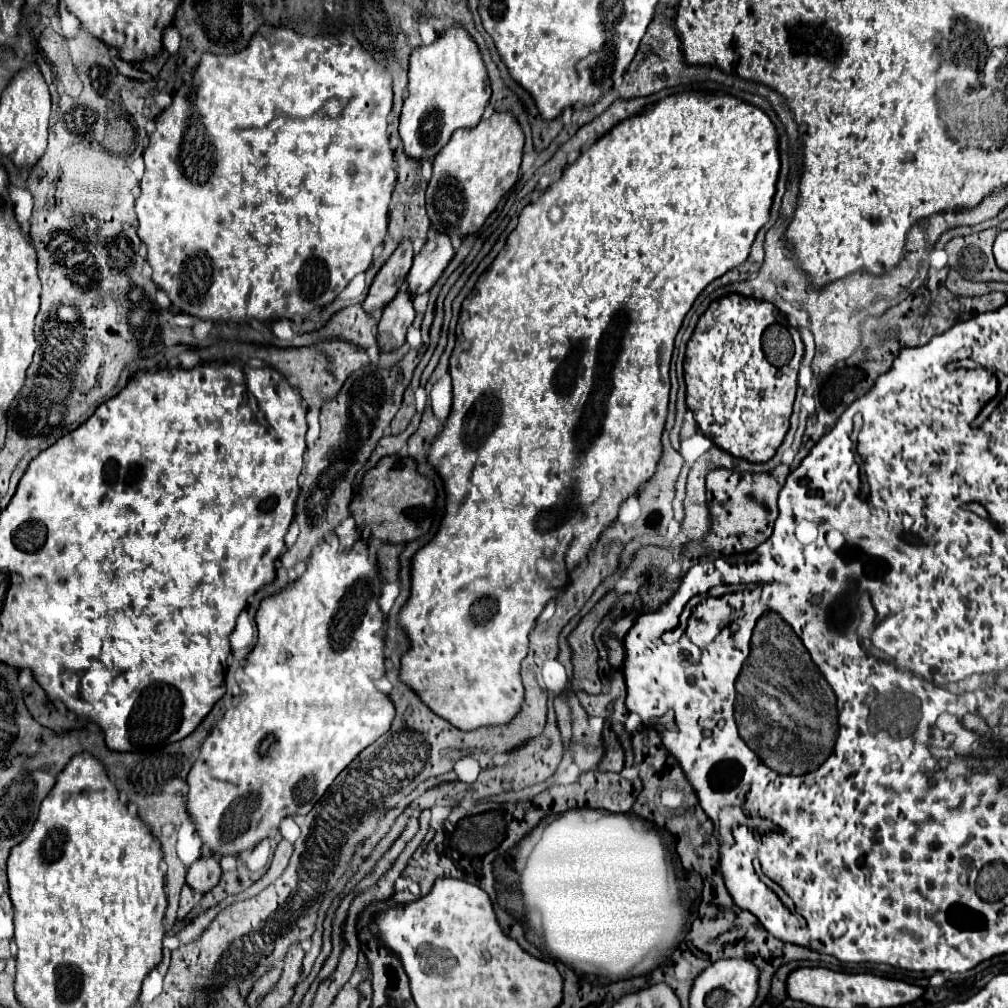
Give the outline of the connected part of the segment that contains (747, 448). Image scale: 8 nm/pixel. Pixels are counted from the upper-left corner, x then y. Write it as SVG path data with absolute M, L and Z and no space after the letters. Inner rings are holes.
M727 294L709 304L705 314L699 318L697 328L687 342L685 356L685 382L687 382L687 406L695 414L701 432L719 448L727 450L737 458L749 462L767 462L775 450L781 446L787 430L791 408L797 392L797 372L801 364L801 354L781 368L775 368L763 354L761 334L767 324L781 320L781 312L765 300L755 300L743 294Z

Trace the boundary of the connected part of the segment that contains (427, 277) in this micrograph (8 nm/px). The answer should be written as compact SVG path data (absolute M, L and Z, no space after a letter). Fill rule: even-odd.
M437 232L433 238L429 238L421 252L413 258L413 266L409 270L409 292L413 296L427 292L443 274L453 256L455 250L447 234Z

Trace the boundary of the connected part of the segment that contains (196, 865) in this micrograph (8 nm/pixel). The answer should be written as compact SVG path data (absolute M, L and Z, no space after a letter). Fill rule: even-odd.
M213 852L195 860L187 870L187 884L197 892L209 892L221 878L221 866Z

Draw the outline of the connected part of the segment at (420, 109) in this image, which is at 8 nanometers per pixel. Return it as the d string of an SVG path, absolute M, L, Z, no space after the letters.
M453 24L433 44L411 52L407 90L399 136L411 158L433 158L457 128L471 128L481 120L491 86L479 46L461 24Z

